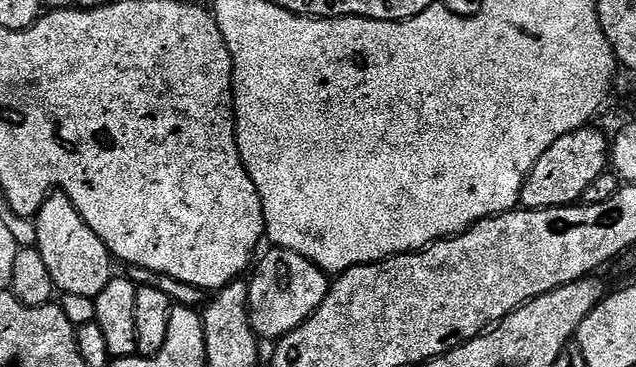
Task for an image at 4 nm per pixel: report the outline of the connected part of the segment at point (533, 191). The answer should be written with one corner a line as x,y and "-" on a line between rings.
594,125
581,127
560,137
560,141
556,141
556,145
552,145
552,149
548,149
548,153
544,153
544,157
540,157
540,161
536,161
536,165
530,171
530,176
524,181
521,206
539,211
545,207
568,207
577,204
581,200
584,189
588,189
589,183
596,181
596,177
600,177
608,169
611,146
608,135
606,139
605,133
597,131

